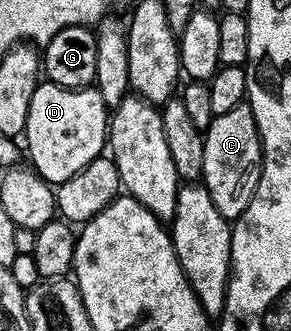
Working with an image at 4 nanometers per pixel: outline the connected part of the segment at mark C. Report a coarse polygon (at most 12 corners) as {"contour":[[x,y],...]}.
{"contour":[[249,102],[204,132],[201,182],[216,209],[240,218],[262,176]]}

